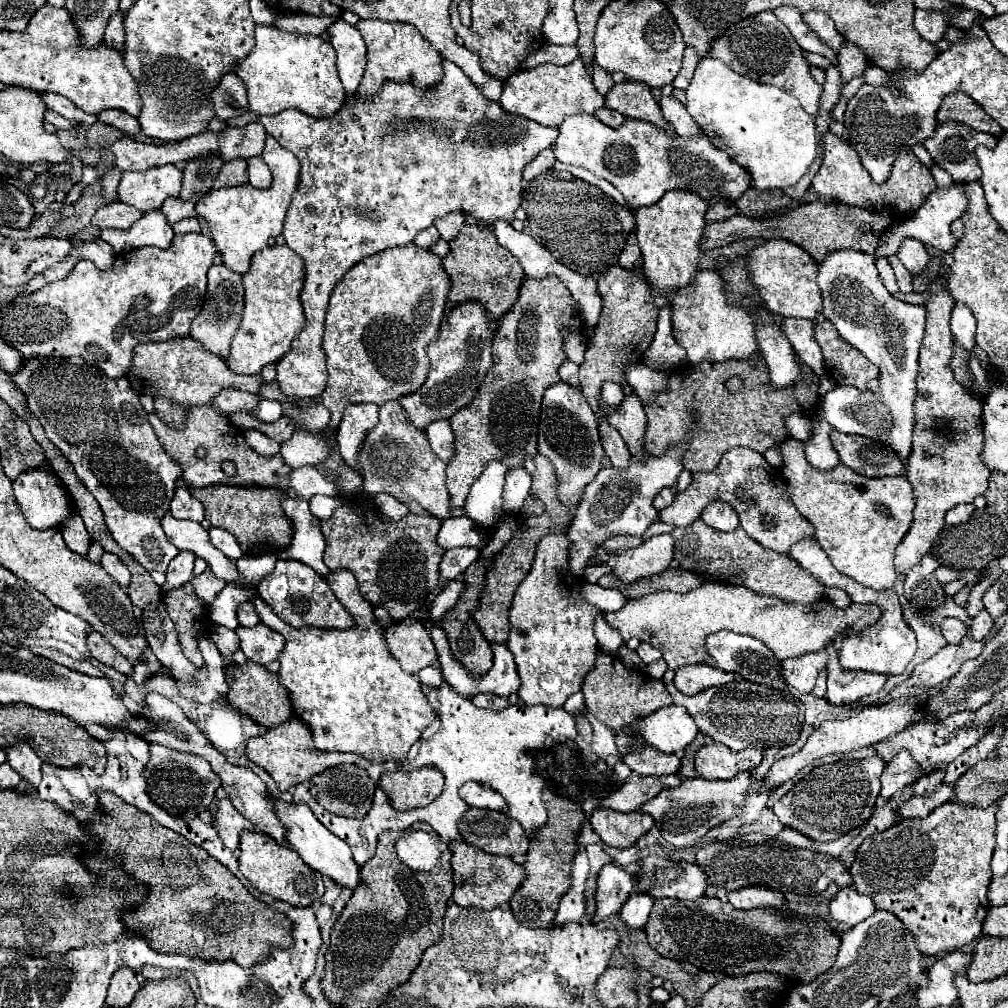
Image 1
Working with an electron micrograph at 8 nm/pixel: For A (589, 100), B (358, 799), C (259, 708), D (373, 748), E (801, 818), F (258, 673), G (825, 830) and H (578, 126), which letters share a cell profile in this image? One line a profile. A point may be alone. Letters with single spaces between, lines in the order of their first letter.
A
B
C F
D
E G
H

